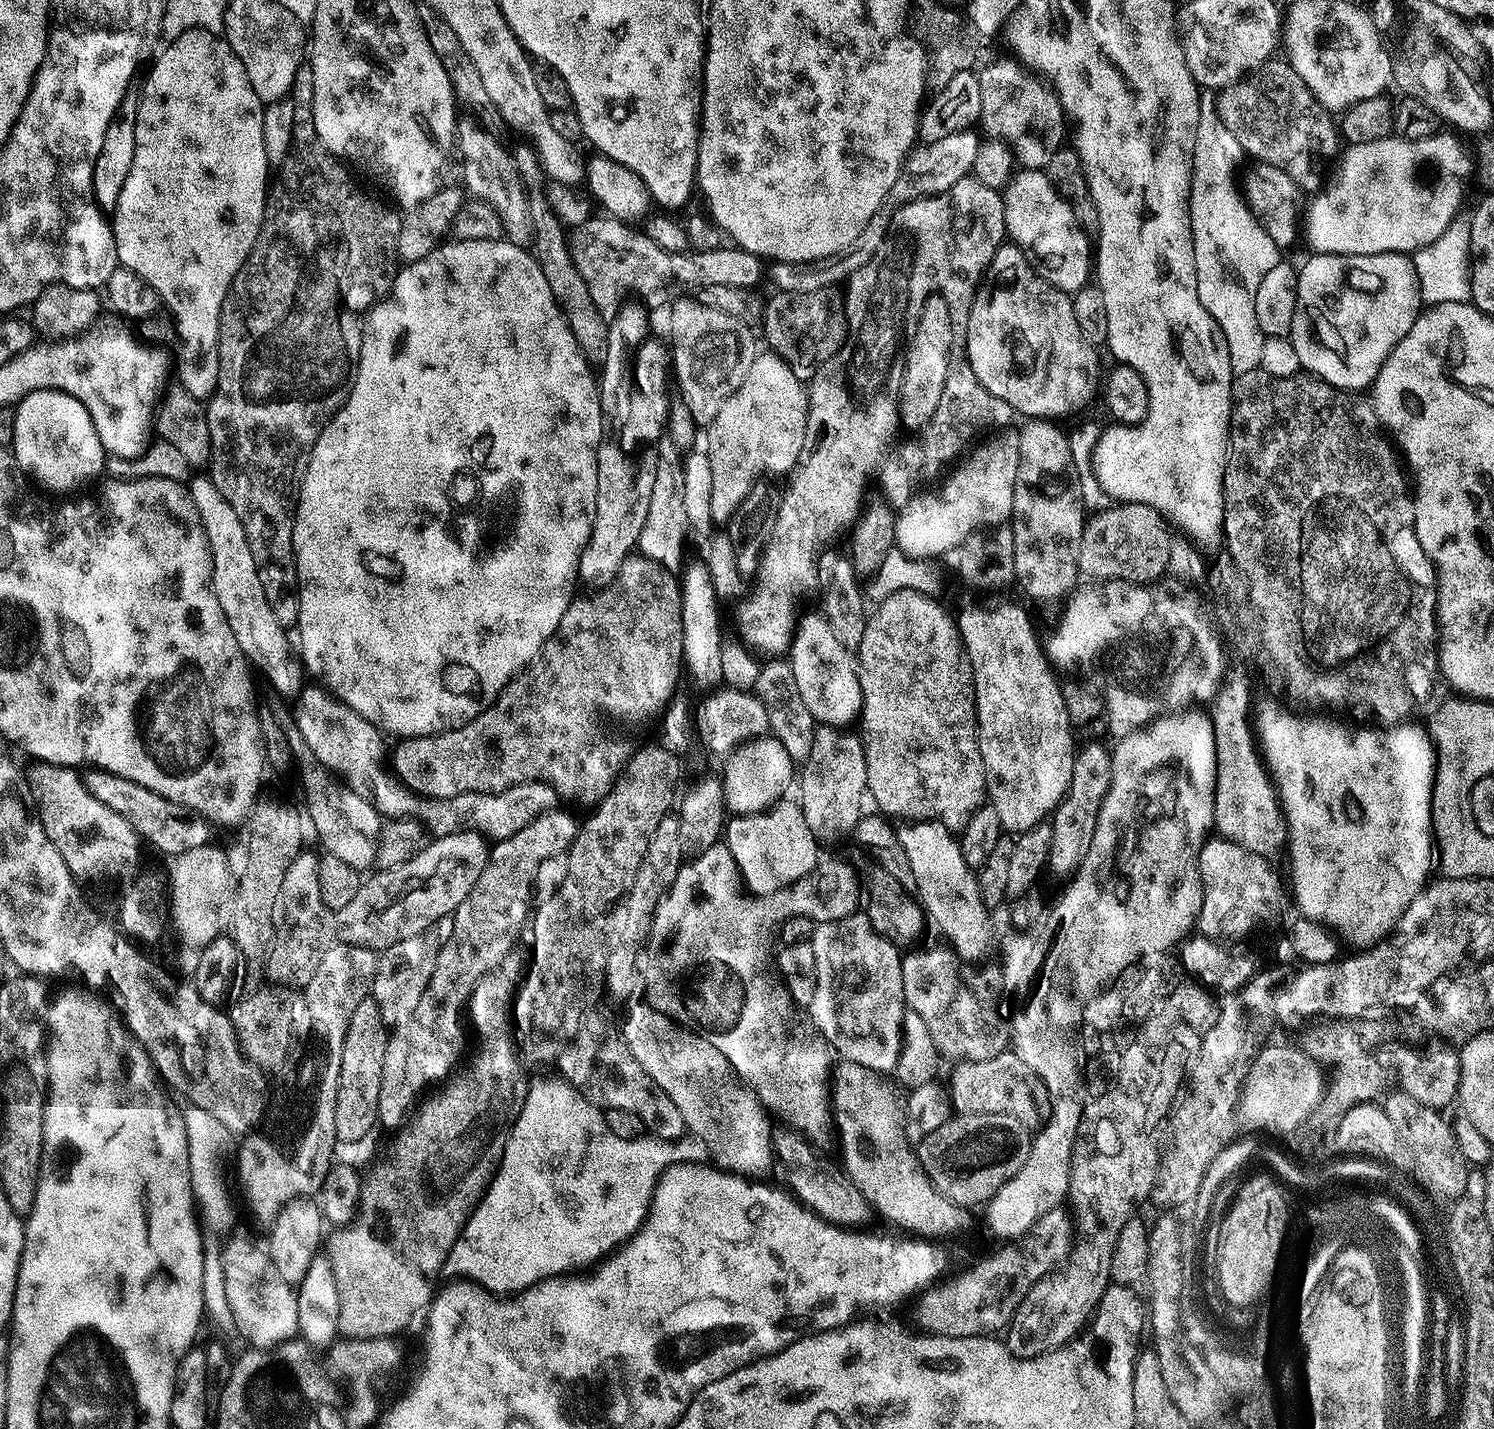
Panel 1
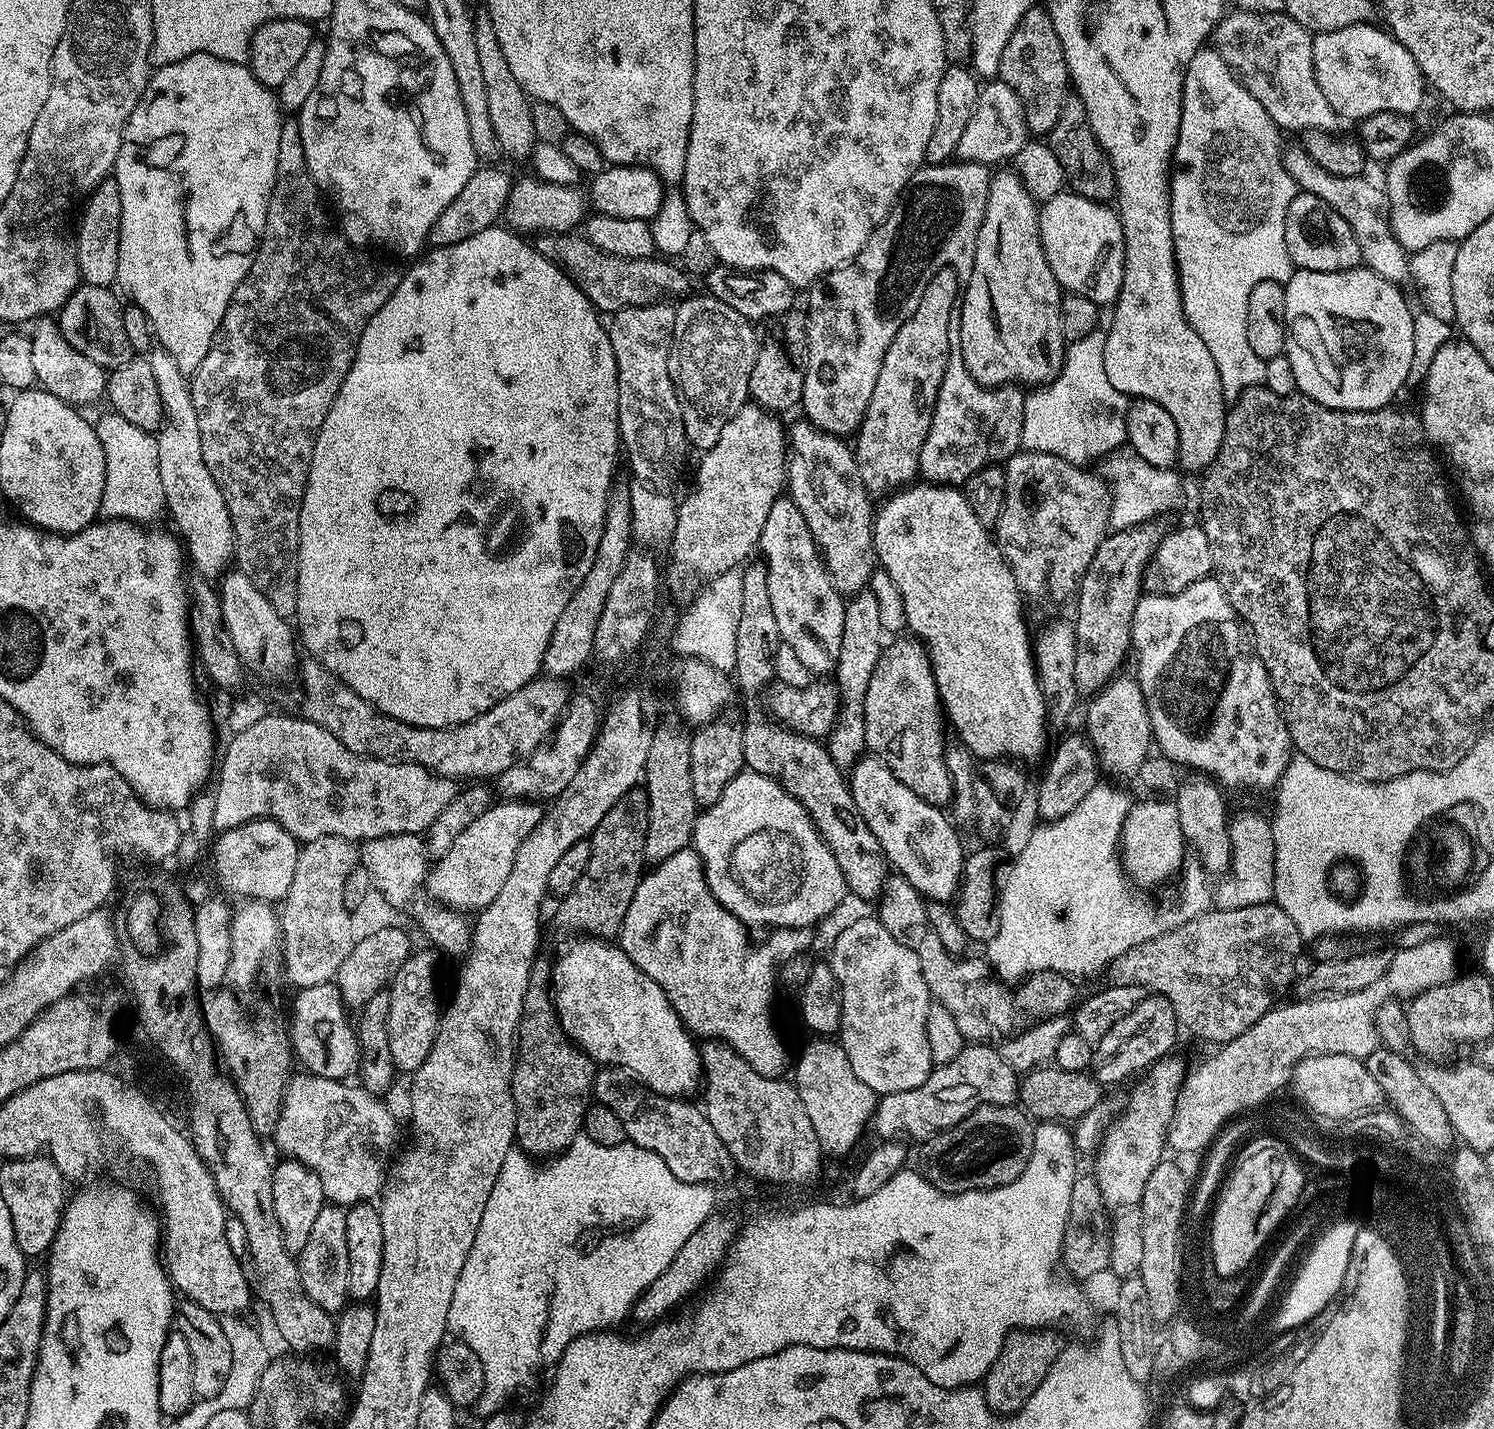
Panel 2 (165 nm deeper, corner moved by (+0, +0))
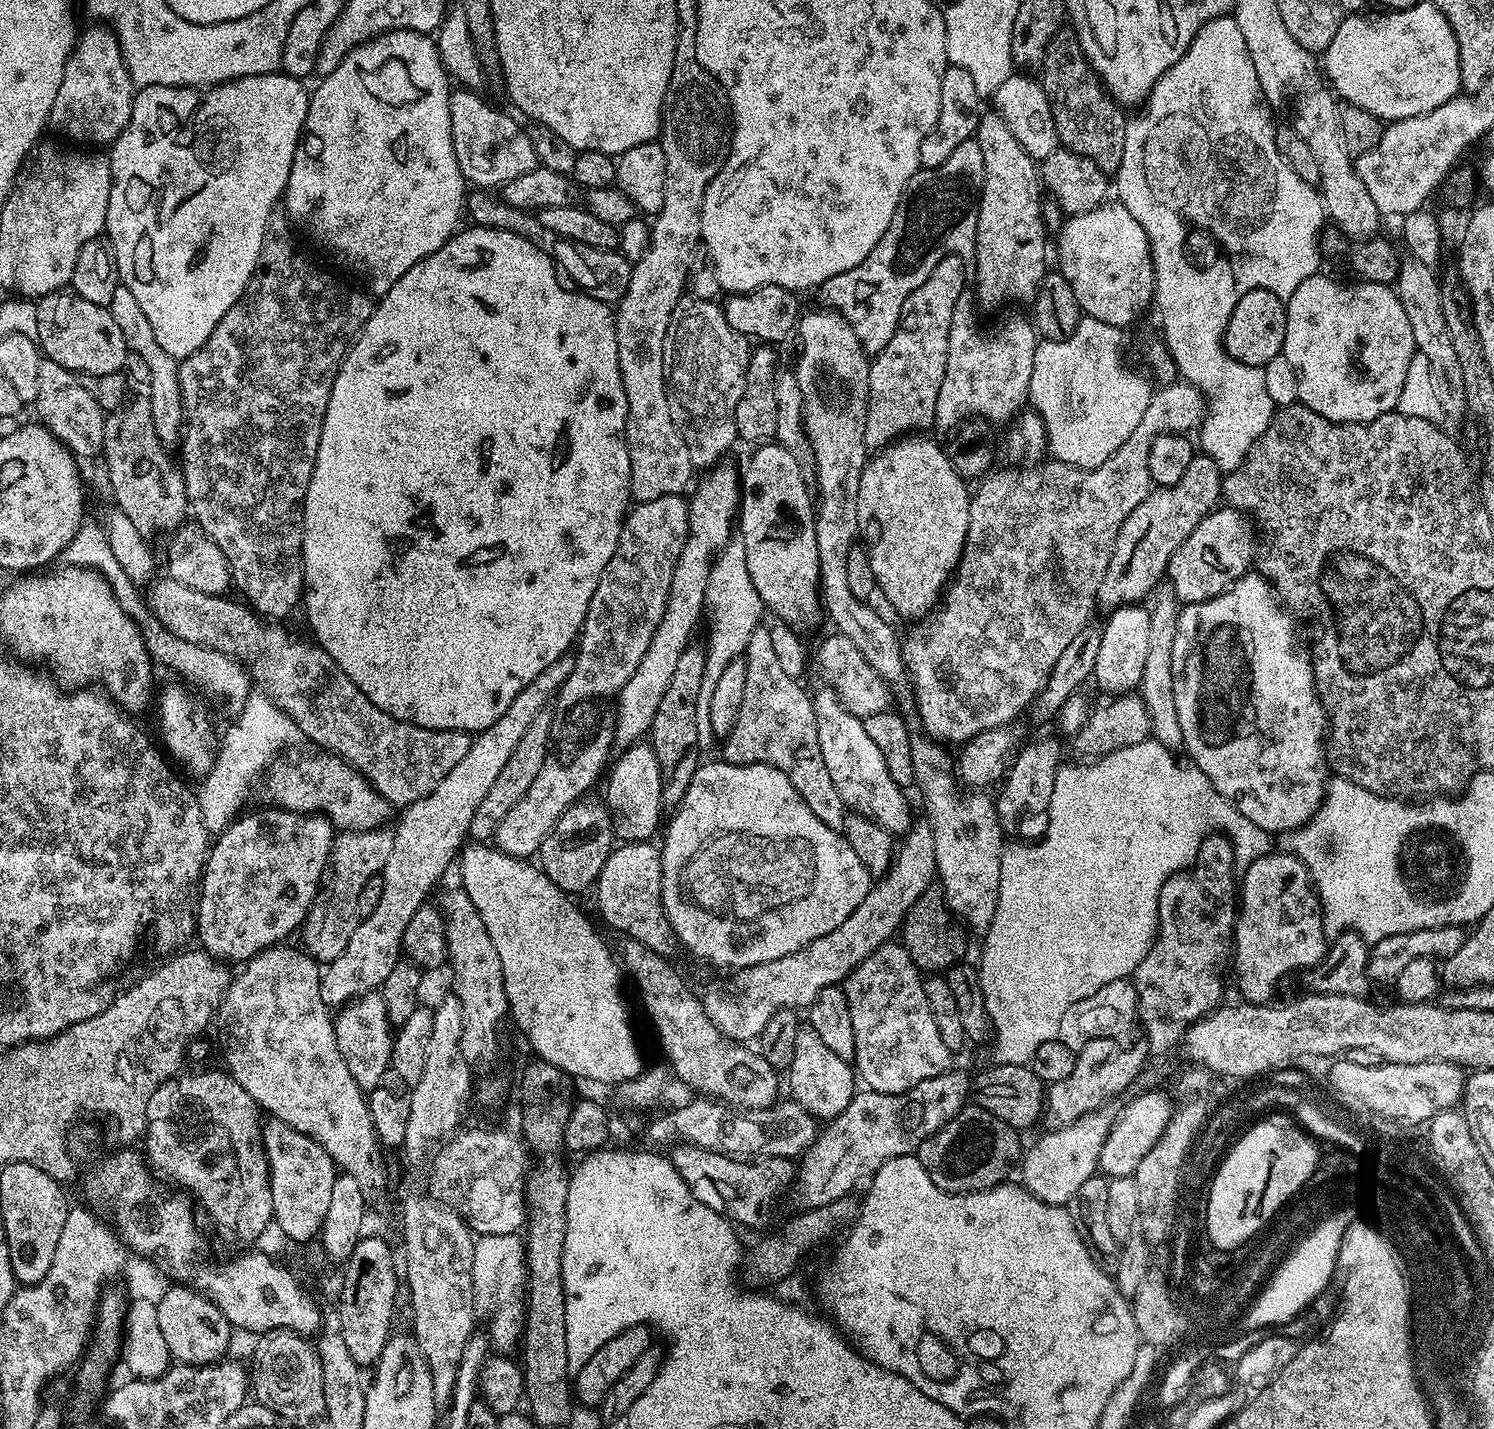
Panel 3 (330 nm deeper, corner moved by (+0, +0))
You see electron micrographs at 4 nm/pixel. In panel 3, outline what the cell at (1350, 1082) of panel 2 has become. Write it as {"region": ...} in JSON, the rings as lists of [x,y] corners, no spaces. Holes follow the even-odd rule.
{"region":[[[1340,1062],[1334,1073],[1334,1082],[1339,1092],[1352,1095],[1352,1100],[1361,1100],[1362,1106],[1376,1108],[1376,1112],[1385,1112],[1388,1116],[1394,1116],[1409,1125],[1427,1125],[1439,1112],[1456,1108],[1464,1099],[1465,1081],[1465,1069],[1459,1064],[1446,1062],[1417,1064],[1381,1062],[1374,1066],[1354,1066]]]}

